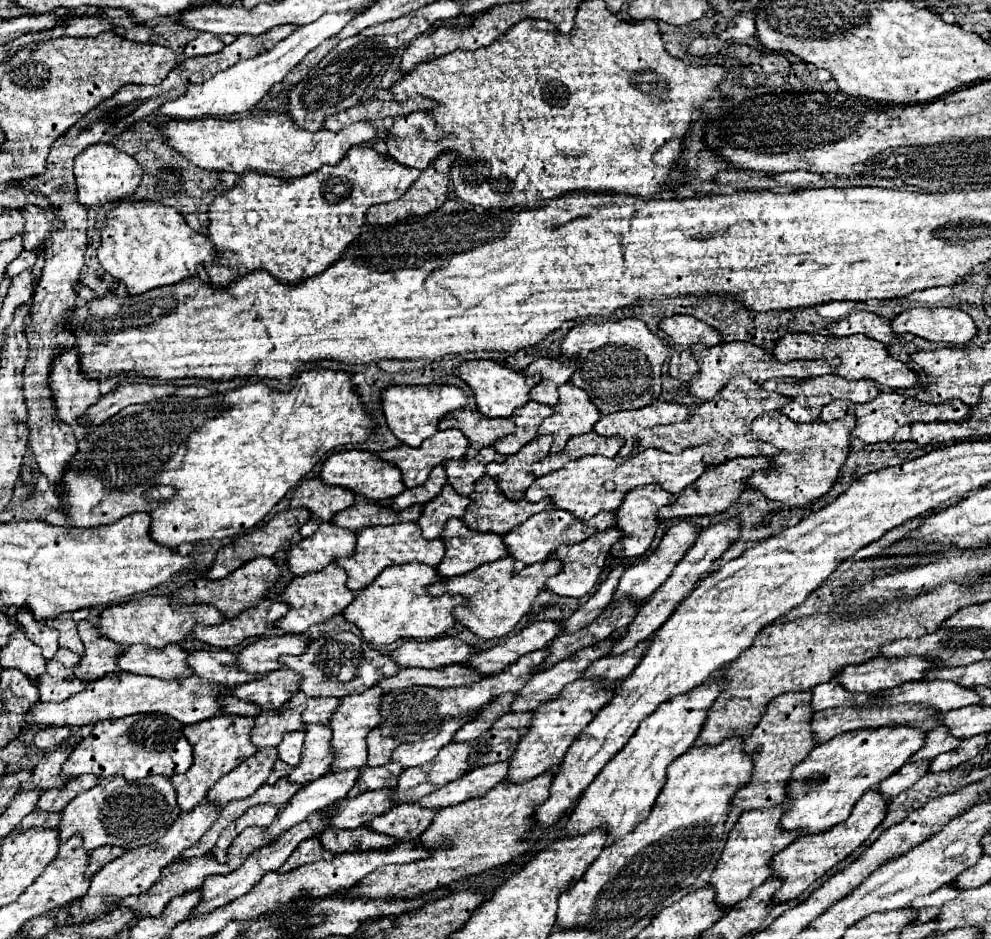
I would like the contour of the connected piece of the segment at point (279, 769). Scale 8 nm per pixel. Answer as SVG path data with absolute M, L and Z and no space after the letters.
M278 761L278 763L274 765L274 769L272 769L272 773L270 773L270 777L268 777L268 781L266 781L266 783L276 783L280 777L290 775L290 771L292 771L292 767L290 767L288 763Z

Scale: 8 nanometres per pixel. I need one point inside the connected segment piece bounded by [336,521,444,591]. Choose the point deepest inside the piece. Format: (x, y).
(380, 546)

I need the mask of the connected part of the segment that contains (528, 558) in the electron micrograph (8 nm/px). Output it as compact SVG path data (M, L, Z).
M550 509L550 511L542 511L532 515L528 521L524 521L522 525L518 525L516 529L508 531L502 541L508 547L508 555L514 559L514 571L520 571L522 567L528 567L532 563L540 563L546 561L548 553L554 551L560 545L574 545L580 543L584 539L588 539L590 535L594 535L596 531L604 531L612 527L612 513L610 511L602 511L600 515L594 515L588 521L578 521L574 515L570 515L568 511L562 509Z

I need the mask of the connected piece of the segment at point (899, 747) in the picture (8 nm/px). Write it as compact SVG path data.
M892 725L892 727L880 727L880 729L858 729L852 733L844 733L838 735L836 739L830 739L828 743L820 743L816 745L810 755L794 767L794 777L788 785L788 803L790 803L790 811L784 815L782 827L786 831L792 829L802 829L802 833L820 833L826 831L830 827L834 827L836 823L842 823L848 819L852 807L856 805L856 801L868 791L868 789L876 789L880 785L880 781L888 779L892 773L896 773L922 745L926 739L926 731L918 729L918 727L910 727L910 725Z

